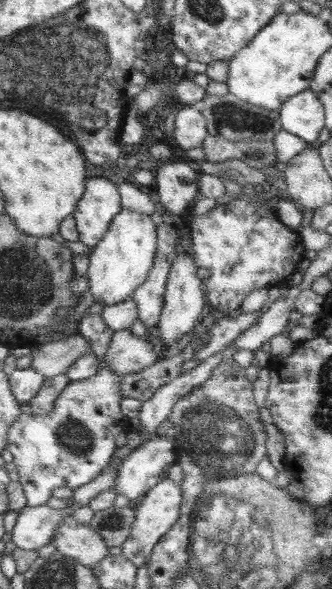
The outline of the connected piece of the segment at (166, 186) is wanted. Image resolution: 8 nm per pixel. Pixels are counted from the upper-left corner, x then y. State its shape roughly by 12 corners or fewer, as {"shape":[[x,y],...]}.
{"shape":[[164,160],[156,193],[164,210],[183,215],[200,192],[202,169]]}

